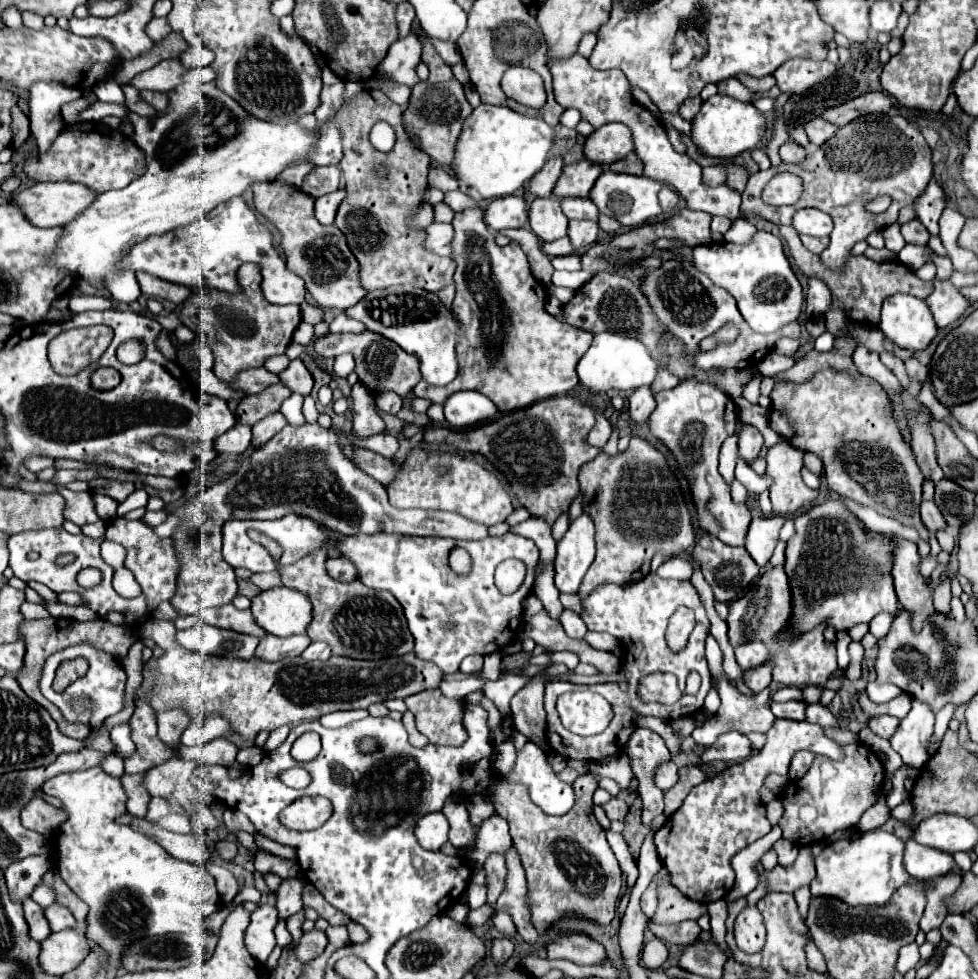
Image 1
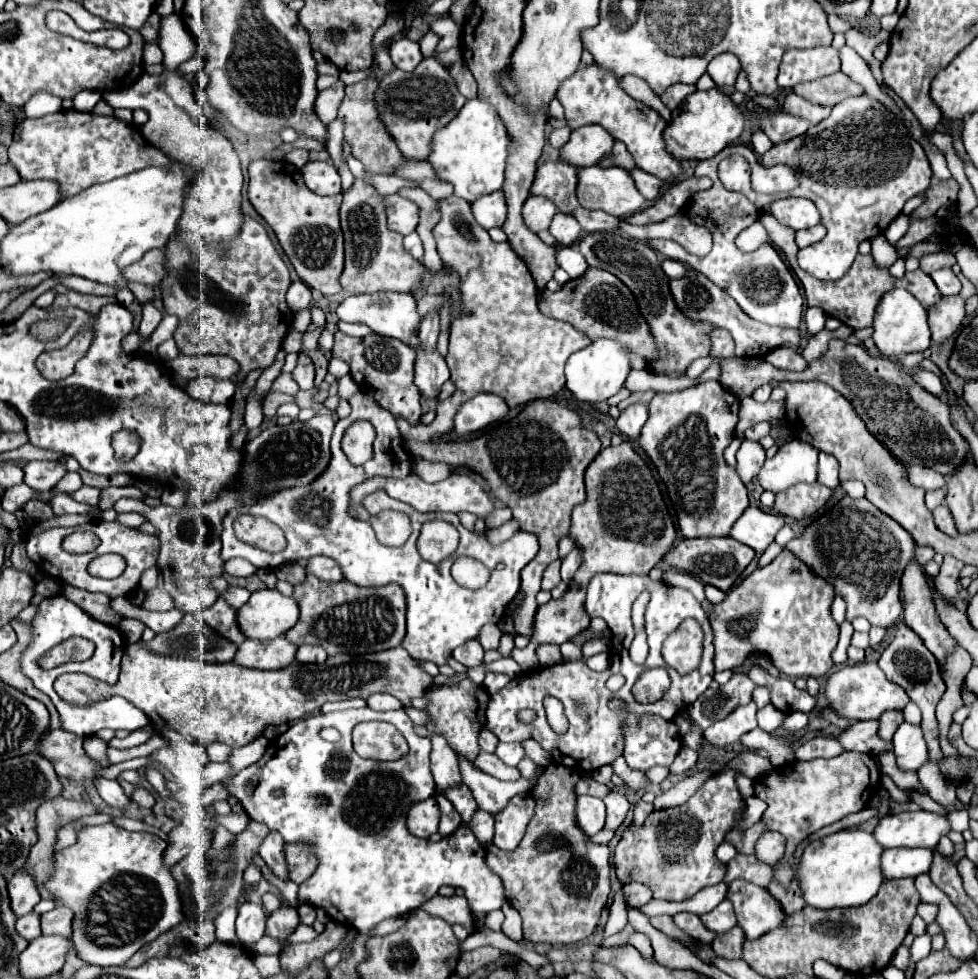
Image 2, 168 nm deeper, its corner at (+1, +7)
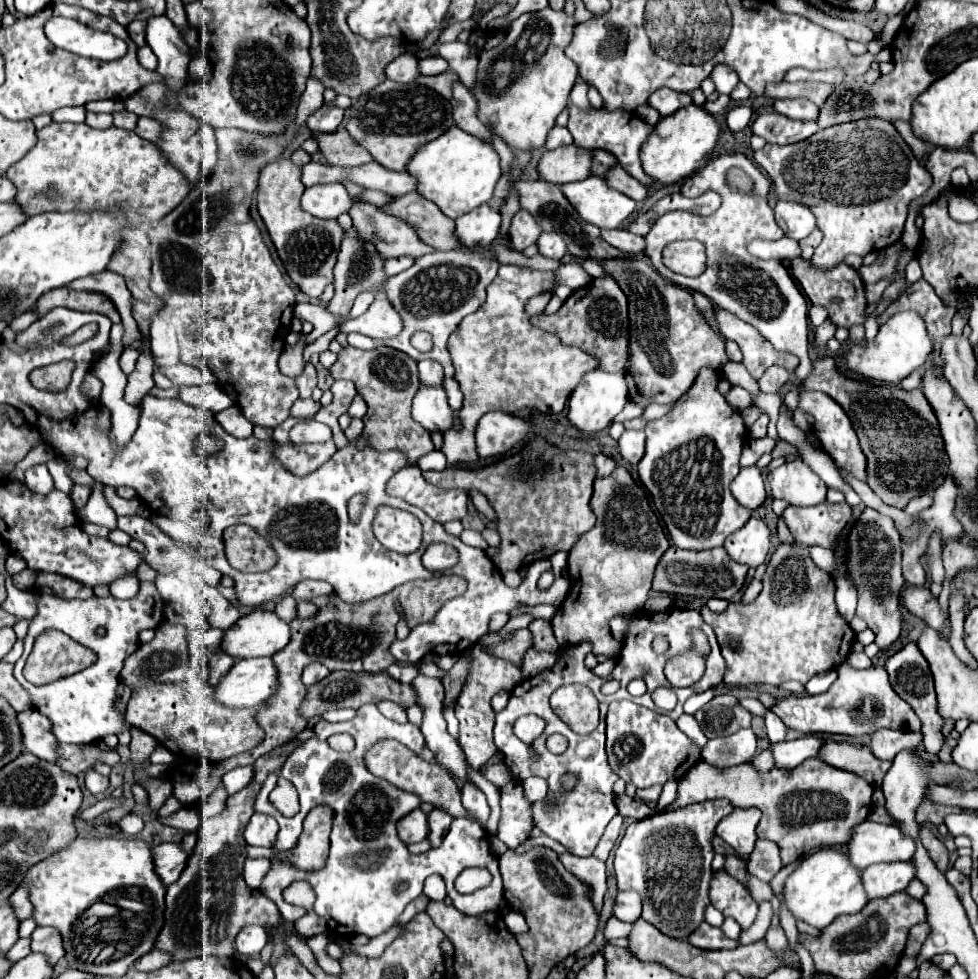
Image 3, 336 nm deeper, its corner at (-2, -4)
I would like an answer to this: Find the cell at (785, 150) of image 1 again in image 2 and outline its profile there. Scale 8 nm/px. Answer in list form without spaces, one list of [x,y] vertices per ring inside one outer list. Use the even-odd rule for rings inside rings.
[[[785,111],[775,113],[763,113],[759,115],[761,127],[767,133],[767,137],[773,143],[785,143],[799,135],[803,135],[811,125],[805,123],[805,119],[793,119],[793,115],[785,115]]]

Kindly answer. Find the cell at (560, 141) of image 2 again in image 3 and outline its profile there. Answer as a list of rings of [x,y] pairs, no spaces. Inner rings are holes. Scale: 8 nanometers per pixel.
[[[554,126],[546,138],[546,150],[554,150],[554,148],[560,148],[560,146],[568,146],[572,144],[572,138],[570,138],[570,132],[568,128],[562,128],[562,126]]]

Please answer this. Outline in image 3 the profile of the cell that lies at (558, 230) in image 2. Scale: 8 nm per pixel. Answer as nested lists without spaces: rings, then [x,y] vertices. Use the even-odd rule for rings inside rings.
[[[542,232],[538,242],[538,252],[546,258],[554,258],[554,260],[560,260],[562,256],[566,256],[566,244],[562,242],[562,238],[554,232]]]

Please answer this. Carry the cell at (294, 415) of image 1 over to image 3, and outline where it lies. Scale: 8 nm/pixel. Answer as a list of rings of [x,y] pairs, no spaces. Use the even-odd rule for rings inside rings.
[[[306,420],[306,422],[298,422],[292,430],[290,430],[290,440],[296,444],[304,444],[304,442],[328,442],[332,440],[330,428],[326,424],[314,422],[314,420]]]

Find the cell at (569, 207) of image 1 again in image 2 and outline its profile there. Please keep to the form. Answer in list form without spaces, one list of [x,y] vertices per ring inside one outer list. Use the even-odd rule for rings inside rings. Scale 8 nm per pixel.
[[[577,207],[573,211],[573,217],[581,223],[581,229],[585,233],[595,233],[595,231],[613,231],[619,225],[619,219],[607,215],[605,211],[593,211],[585,207]]]

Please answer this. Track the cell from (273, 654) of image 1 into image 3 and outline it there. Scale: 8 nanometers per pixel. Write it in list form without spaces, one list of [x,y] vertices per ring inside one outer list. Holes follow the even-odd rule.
[[[272,658],[238,660],[216,684],[214,700],[226,708],[254,708],[274,696],[276,670]]]

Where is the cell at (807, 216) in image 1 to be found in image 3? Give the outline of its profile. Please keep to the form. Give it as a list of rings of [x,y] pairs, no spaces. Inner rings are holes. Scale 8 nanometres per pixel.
[[[778,200],[774,206],[774,216],[776,224],[792,240],[802,240],[816,228],[814,214],[806,206],[800,206],[798,202]]]

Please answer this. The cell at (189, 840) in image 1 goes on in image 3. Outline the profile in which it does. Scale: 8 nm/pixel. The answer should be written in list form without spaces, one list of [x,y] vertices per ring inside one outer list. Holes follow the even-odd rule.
[[[86,770],[86,788],[88,788],[94,796],[104,794],[106,788],[108,788],[108,778],[100,776],[100,774],[94,772],[94,770]]]

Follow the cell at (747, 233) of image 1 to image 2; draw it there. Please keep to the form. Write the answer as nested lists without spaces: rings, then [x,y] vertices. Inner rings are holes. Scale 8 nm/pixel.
[[[755,221],[753,225],[749,225],[747,229],[743,229],[741,233],[739,233],[739,237],[737,237],[737,247],[741,249],[741,251],[755,251],[761,243],[765,243],[765,241],[769,241],[769,235],[767,235],[767,231],[765,231],[765,227],[759,223],[759,221]]]

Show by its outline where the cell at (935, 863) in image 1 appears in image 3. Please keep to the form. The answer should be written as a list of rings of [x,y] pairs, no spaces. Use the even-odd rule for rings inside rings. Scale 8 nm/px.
[[[884,862],[862,870],[864,892],[870,900],[886,898],[906,890],[910,880],[916,878],[916,870],[910,862]]]

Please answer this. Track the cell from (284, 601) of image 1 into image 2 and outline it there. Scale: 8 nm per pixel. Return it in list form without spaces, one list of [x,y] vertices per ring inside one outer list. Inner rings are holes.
[[[261,589],[251,593],[249,601],[239,609],[239,625],[249,639],[275,639],[287,633],[299,619],[299,605],[293,597],[281,595],[277,589]]]

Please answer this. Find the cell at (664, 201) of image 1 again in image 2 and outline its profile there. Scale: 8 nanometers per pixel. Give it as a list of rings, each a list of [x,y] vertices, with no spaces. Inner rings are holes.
[[[639,167],[635,171],[631,171],[631,177],[635,179],[635,185],[639,187],[639,191],[643,193],[645,199],[655,201],[661,195],[661,187],[663,187],[663,181],[661,179],[657,179],[657,177],[641,171]]]

